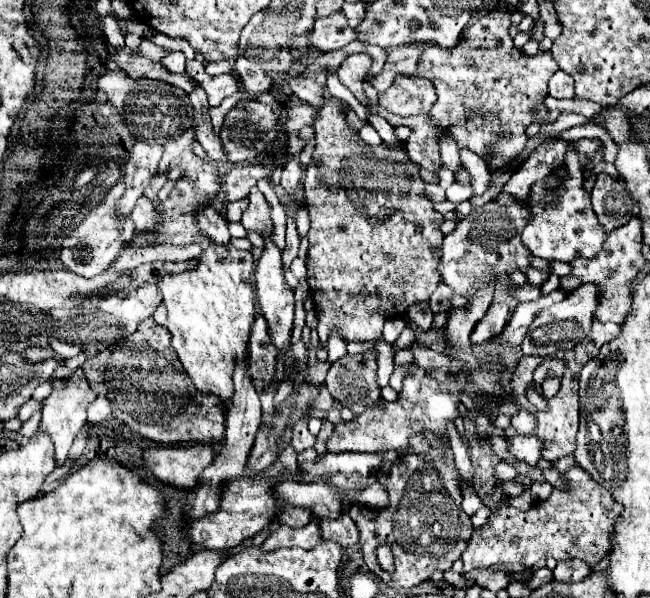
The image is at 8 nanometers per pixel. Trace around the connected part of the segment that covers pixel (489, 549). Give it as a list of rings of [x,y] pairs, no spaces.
[[[580,466],[570,468],[564,476],[570,480],[570,492],[552,490],[548,500],[536,502],[528,512],[510,506],[498,508],[490,514],[484,526],[474,528],[468,548],[462,554],[464,572],[498,566],[510,572],[520,572],[520,568],[534,566],[546,556],[556,560],[580,558],[586,564],[596,566],[610,550],[610,528],[620,518],[622,508]]]

